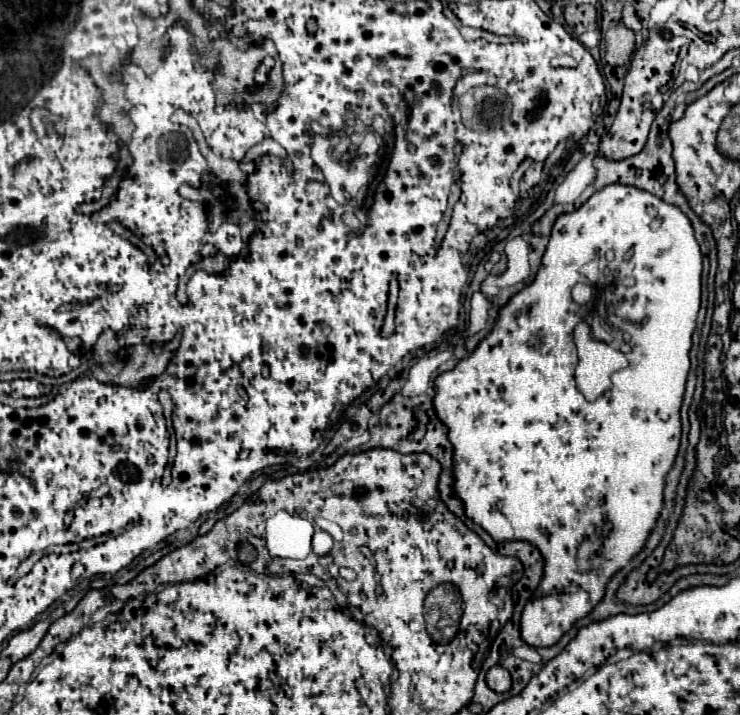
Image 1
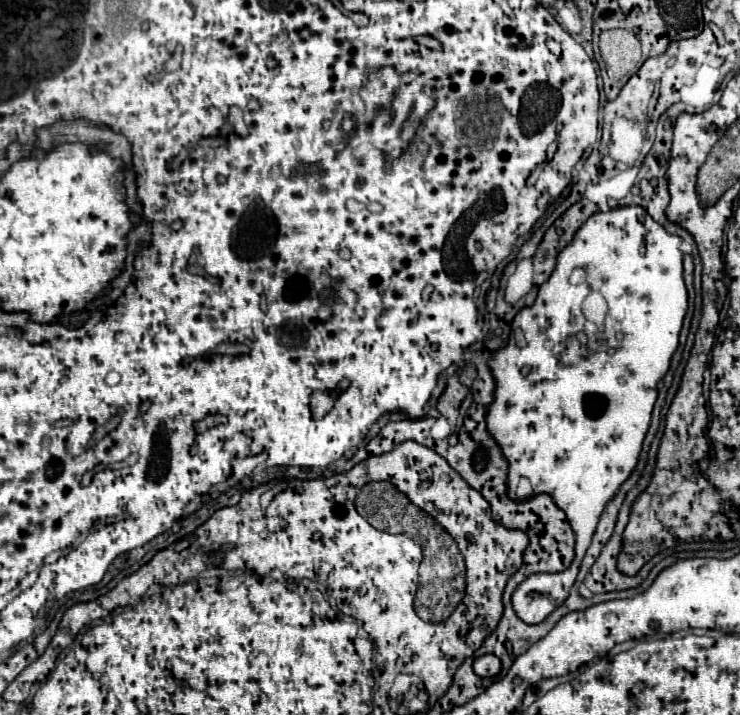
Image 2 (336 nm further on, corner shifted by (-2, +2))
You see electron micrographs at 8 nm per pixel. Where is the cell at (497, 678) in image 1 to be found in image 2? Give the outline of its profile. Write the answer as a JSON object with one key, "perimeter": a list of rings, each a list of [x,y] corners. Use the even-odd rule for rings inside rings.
{"perimeter":[[[486,654],[474,660],[474,672],[480,678],[494,678],[500,672],[500,660],[494,654]]]}

